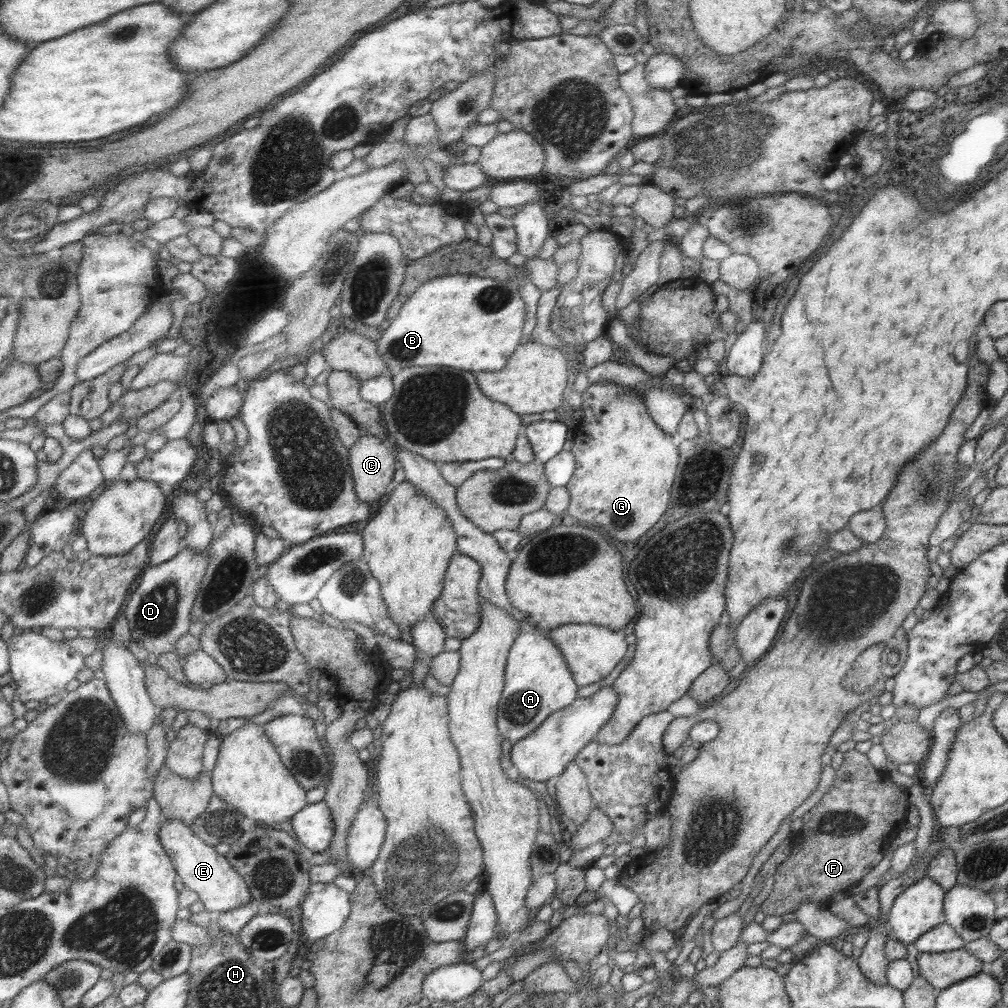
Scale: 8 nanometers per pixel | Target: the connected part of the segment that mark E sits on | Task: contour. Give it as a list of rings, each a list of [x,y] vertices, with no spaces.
[[[162,818],[156,833],[164,852],[173,864],[176,876],[185,888],[196,893],[204,906],[203,910],[214,916],[245,904],[252,898],[243,878],[235,872],[224,856],[217,854],[212,846],[195,836],[189,825],[177,819]]]

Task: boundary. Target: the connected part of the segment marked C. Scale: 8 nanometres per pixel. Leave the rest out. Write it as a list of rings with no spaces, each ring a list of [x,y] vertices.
[[[361,434],[348,455],[355,496],[366,504],[379,505],[398,466],[392,443]]]

